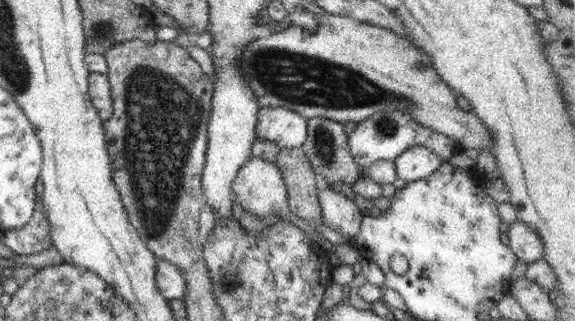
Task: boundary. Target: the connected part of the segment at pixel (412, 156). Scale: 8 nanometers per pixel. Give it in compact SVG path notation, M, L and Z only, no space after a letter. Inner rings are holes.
M412 146L394 161L397 178L407 182L420 181L445 163L440 157L425 146Z

